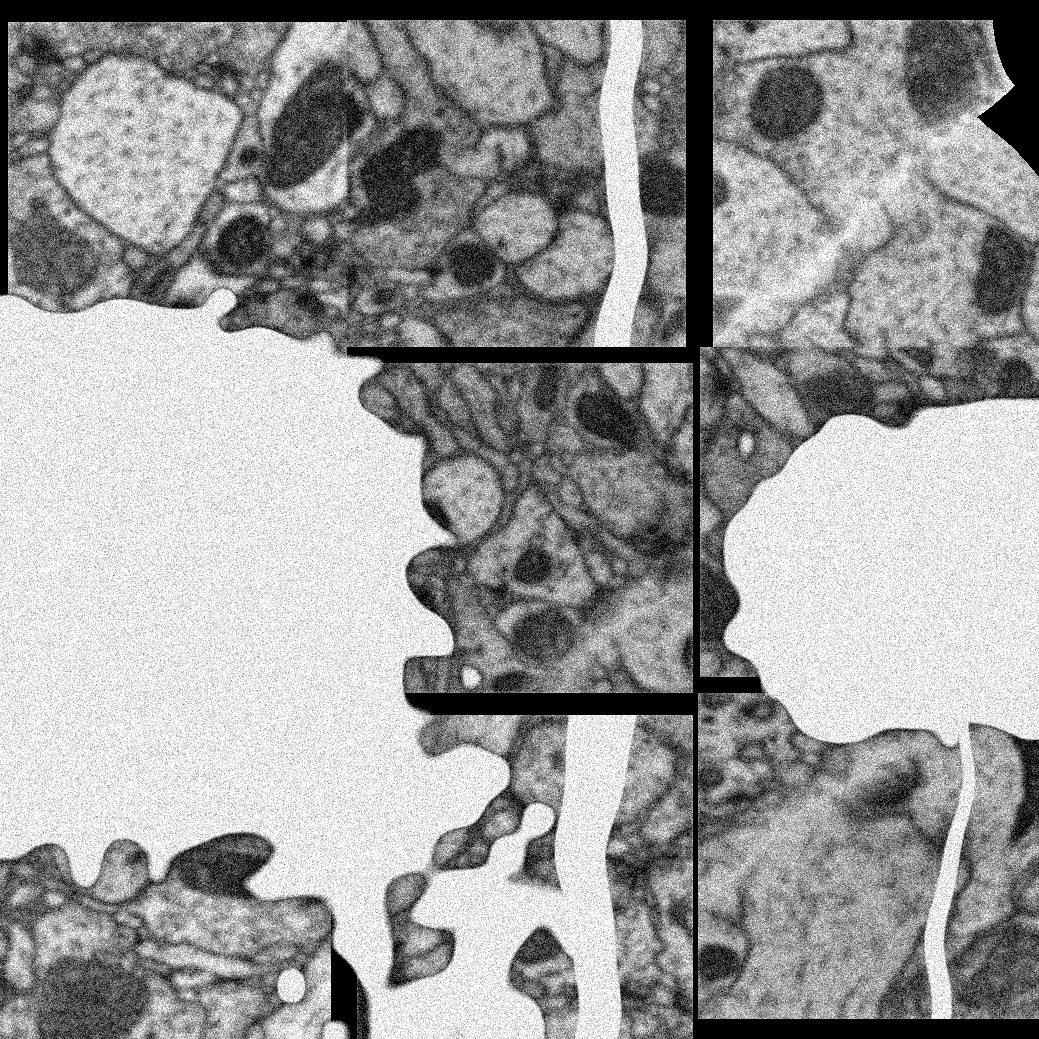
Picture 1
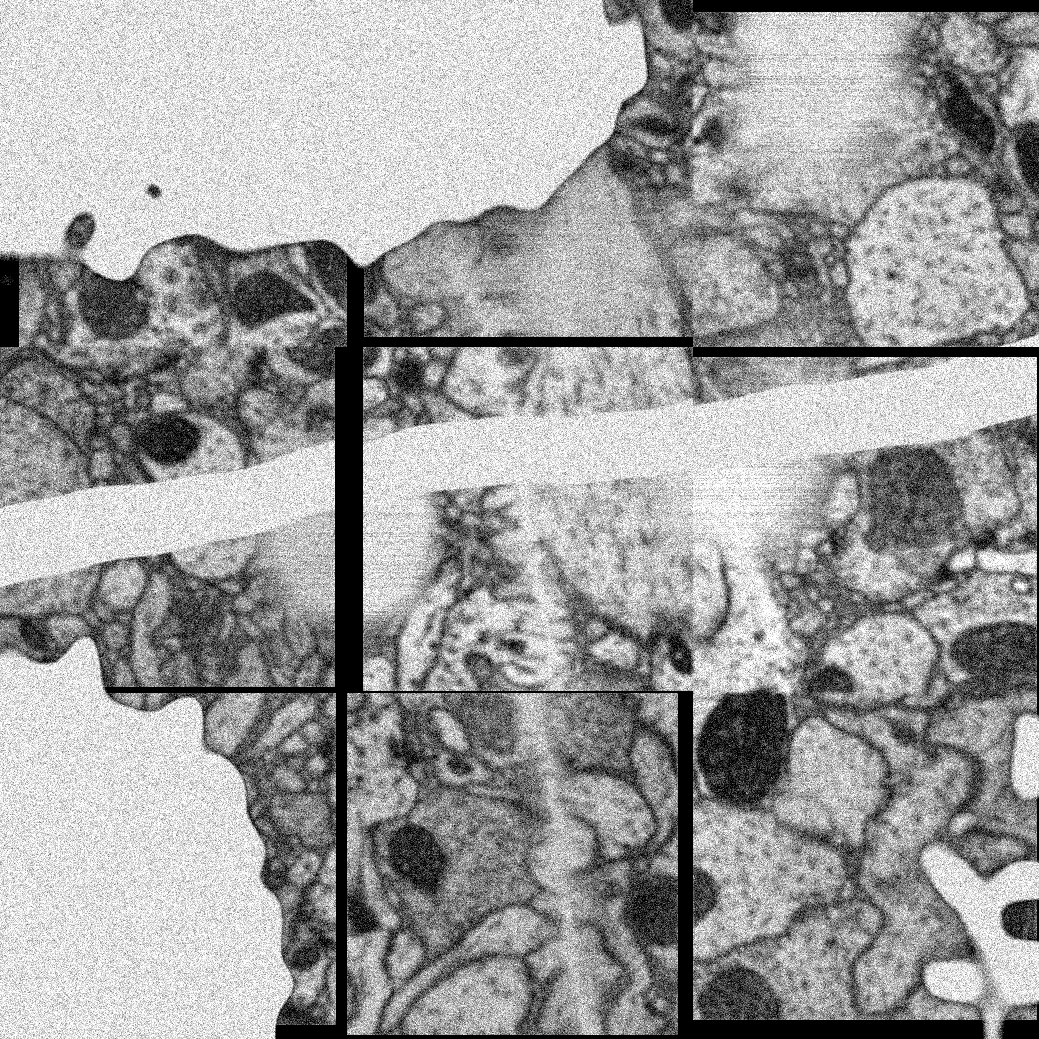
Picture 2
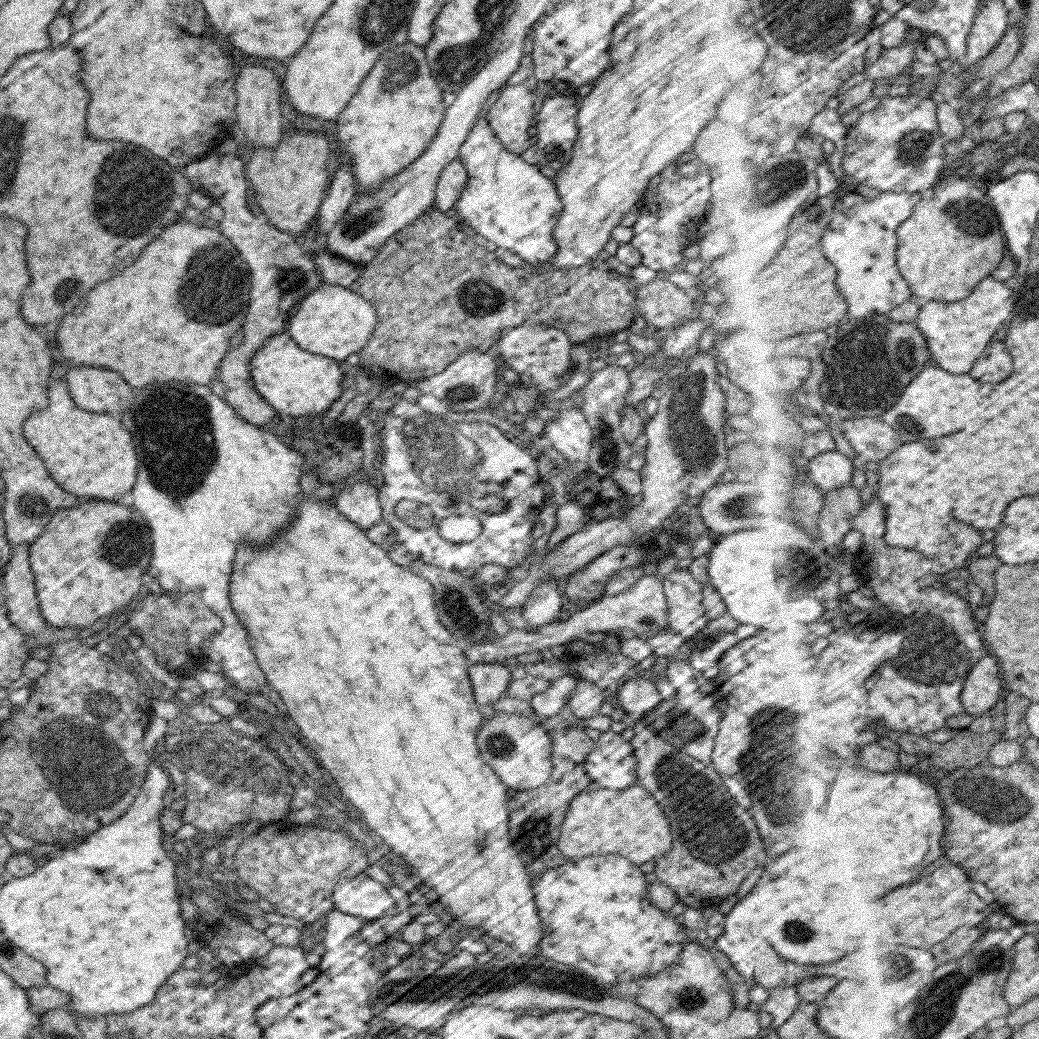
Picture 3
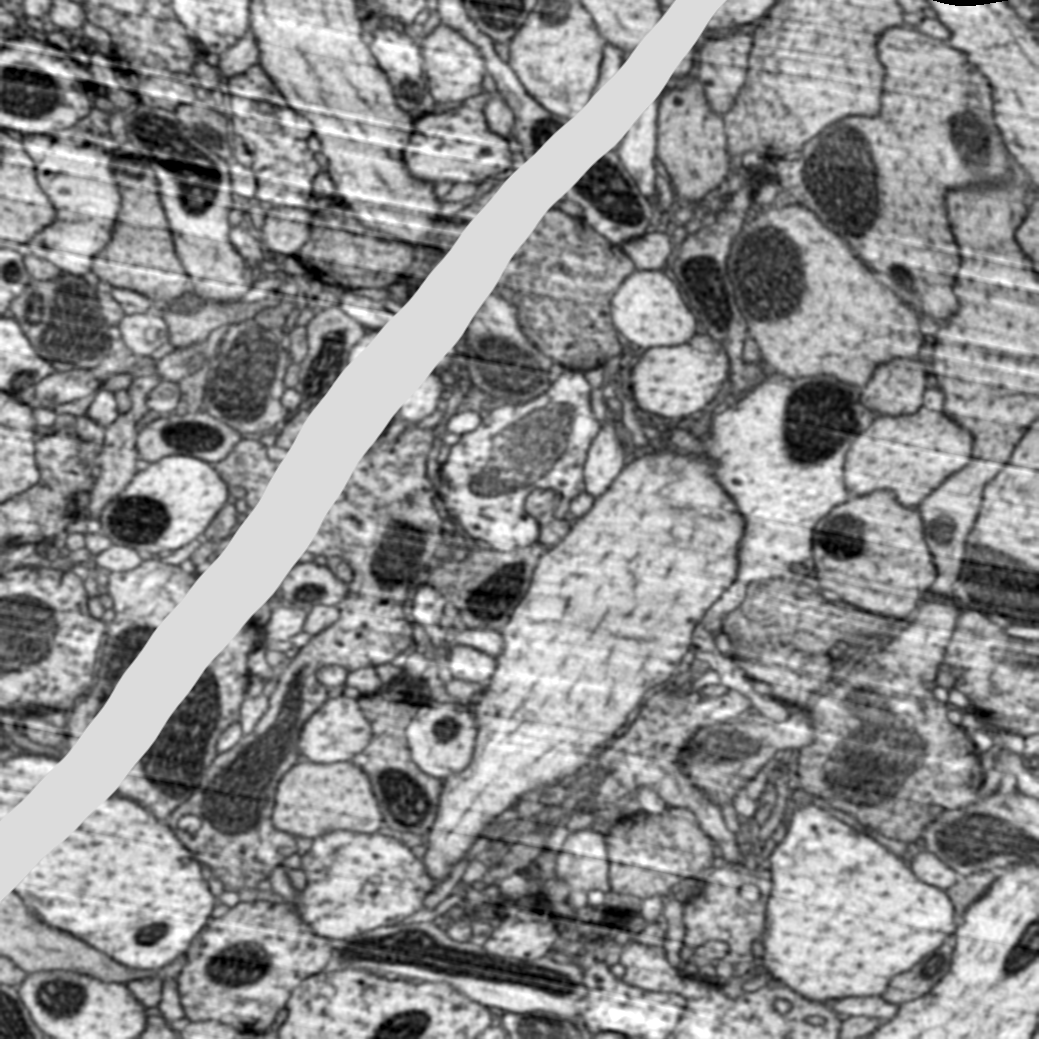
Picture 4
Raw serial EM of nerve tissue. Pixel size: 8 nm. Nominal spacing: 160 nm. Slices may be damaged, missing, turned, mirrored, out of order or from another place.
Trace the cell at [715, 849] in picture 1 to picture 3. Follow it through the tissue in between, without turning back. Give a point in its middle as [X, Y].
[684, 453]

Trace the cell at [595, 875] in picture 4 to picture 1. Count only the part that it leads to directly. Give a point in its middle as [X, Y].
[503, 826]

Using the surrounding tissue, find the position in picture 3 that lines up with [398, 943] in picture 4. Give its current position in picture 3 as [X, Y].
[532, 973]

